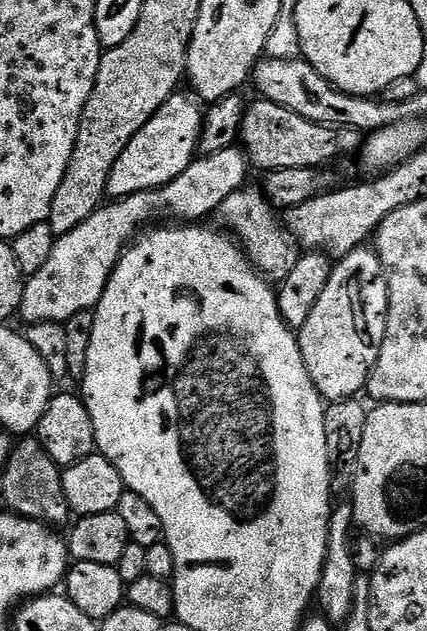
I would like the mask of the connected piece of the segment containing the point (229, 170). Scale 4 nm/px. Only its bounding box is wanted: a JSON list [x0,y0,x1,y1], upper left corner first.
[18,145,248,324]

